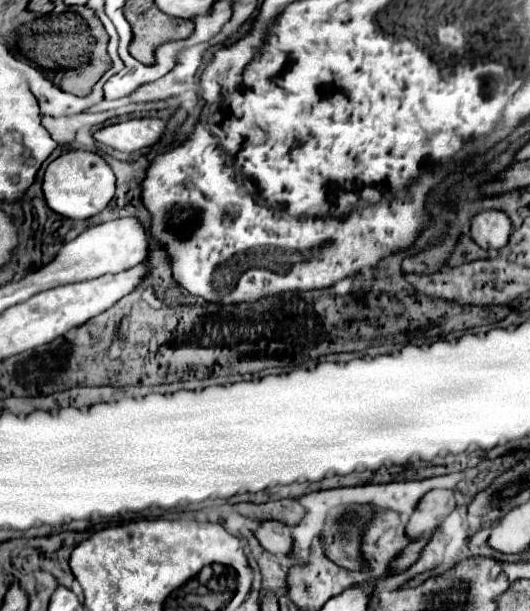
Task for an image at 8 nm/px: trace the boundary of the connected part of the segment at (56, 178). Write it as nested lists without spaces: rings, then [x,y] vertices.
[[[71,150],[47,166],[43,192],[47,206],[57,214],[71,220],[87,220],[99,214],[111,202],[115,194],[115,174],[101,156],[83,150]]]

